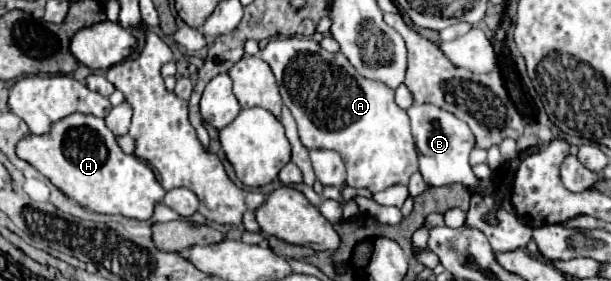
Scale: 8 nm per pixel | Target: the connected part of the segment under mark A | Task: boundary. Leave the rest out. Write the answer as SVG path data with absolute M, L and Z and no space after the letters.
M274 38L260 50L260 58L270 64L278 80L280 96L298 124L302 144L308 150L336 150L348 168L348 186L380 192L394 184L408 184L408 178L418 170L418 154L410 132L408 114L396 106L392 88L384 86L382 82L364 78L348 62L348 58L344 58L342 52L326 52L318 42L310 38Z

